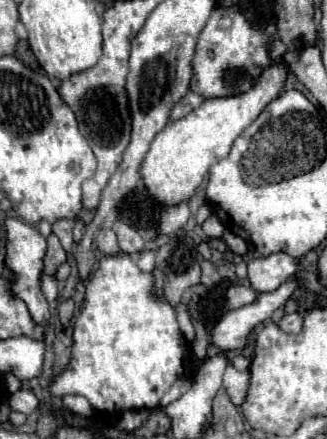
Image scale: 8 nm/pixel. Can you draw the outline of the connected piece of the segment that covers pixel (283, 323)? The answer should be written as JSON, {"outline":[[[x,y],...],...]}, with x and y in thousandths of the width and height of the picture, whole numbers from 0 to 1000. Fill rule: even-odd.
{"outline":[[[890,713],[890,718],[872,718],[859,731],[853,731],[853,745],[872,754],[872,759],[914,759],[920,745],[927,745],[927,727],[914,713]]]}

